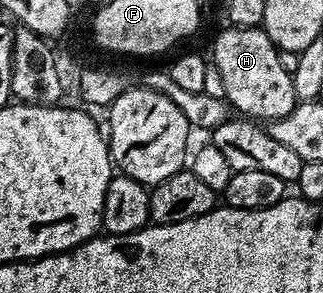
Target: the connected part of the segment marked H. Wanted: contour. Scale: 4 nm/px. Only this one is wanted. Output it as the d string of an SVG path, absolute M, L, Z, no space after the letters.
M228 26L226 30L215 39L213 65L221 73L221 81L225 81L228 104L240 116L255 121L285 117L294 109L297 100L291 80L292 72L288 64L287 67L283 64L284 56L279 48L272 43L267 32L259 27Z

